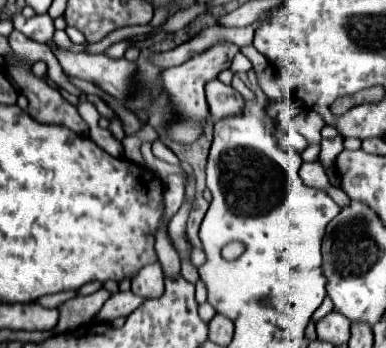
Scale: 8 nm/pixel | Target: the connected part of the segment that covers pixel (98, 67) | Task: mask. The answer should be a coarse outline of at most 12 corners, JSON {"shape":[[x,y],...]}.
{"shape":[[49,42],[63,72],[123,100],[135,64]]}

